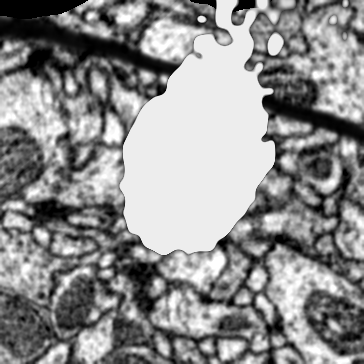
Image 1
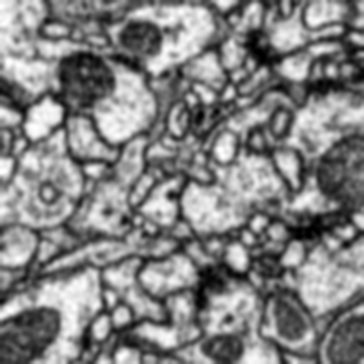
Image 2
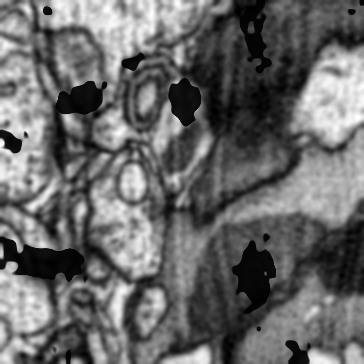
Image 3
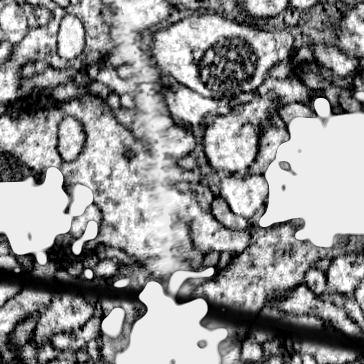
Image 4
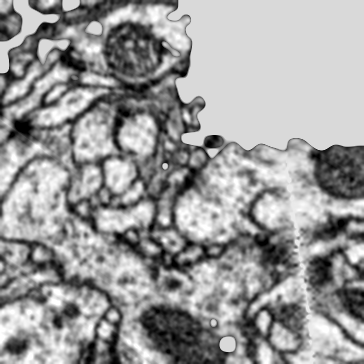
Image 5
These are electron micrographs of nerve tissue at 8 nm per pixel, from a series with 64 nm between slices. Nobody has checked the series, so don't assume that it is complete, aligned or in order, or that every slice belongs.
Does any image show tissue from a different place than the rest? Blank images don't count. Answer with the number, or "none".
3

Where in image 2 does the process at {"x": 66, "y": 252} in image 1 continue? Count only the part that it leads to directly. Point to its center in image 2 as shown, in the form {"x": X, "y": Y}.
{"x": 295, "y": 253}

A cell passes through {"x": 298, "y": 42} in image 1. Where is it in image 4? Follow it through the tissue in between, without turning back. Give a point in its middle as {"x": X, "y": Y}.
{"x": 343, "y": 66}

